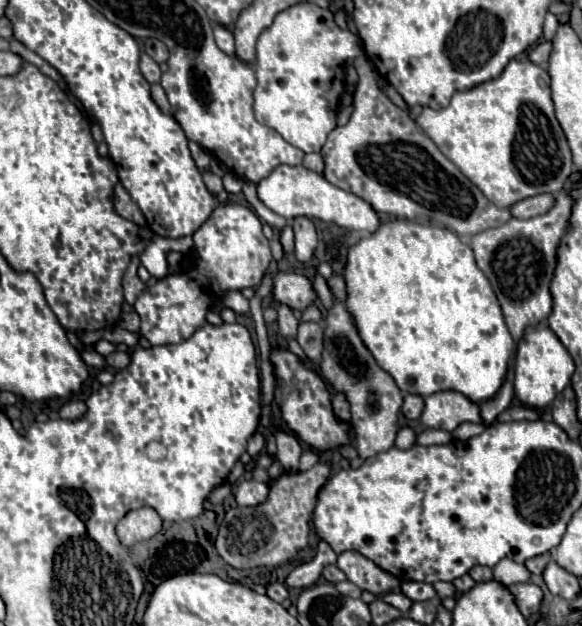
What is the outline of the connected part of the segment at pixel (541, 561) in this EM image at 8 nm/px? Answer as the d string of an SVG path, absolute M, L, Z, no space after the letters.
M546 553L546 555L538 555L538 557L534 557L534 559L528 559L524 565L526 565L526 569L528 569L530 573L540 575L540 573L544 571L544 565L548 563L548 559L550 559L550 555Z

